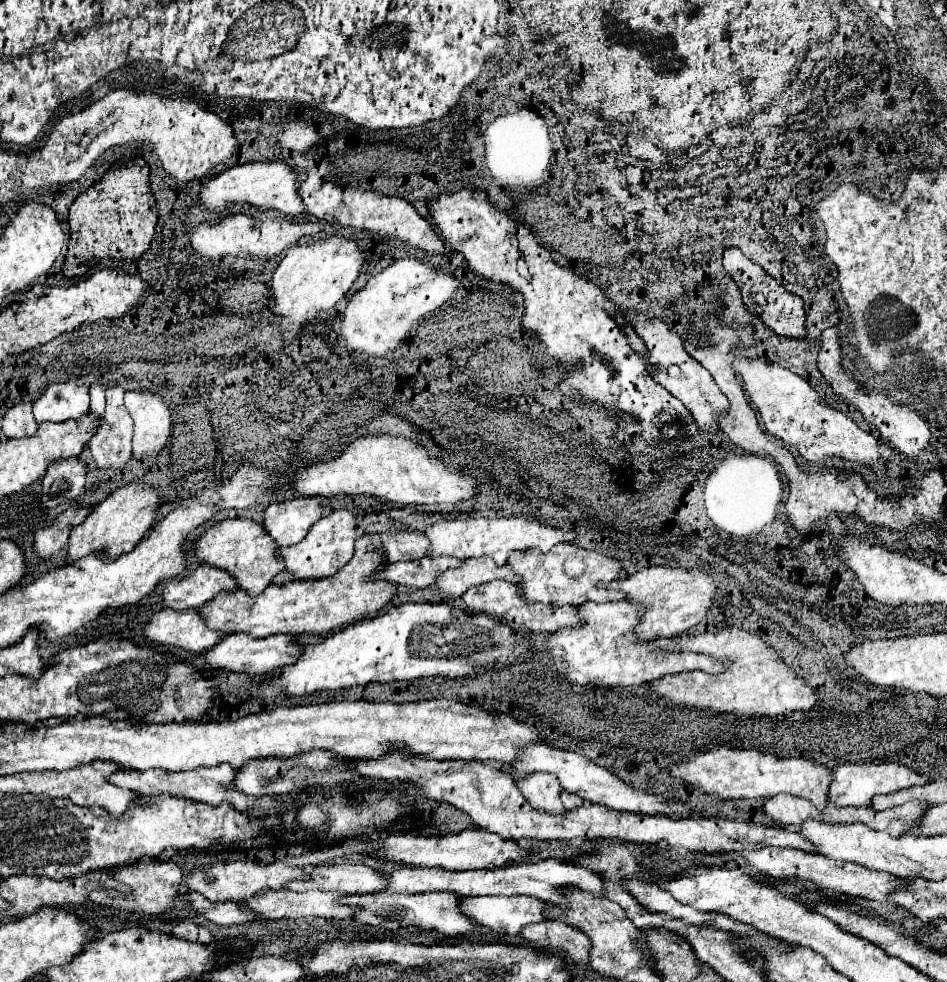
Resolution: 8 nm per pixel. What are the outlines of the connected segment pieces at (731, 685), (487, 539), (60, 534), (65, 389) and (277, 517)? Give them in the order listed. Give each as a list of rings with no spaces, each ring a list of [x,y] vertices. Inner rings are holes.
[[[726,629],[720,633],[704,633],[704,635],[692,635],[692,637],[674,637],[674,639],[662,639],[658,641],[668,651],[696,651],[696,653],[708,653],[716,657],[726,657],[732,661],[728,671],[720,675],[708,675],[704,671],[690,671],[680,675],[666,675],[658,681],[652,681],[652,689],[662,695],[668,701],[682,703],[688,707],[702,707],[702,709],[716,709],[722,713],[744,713],[744,715],[780,715],[786,711],[806,711],[812,709],[820,697],[796,671],[792,671],[790,665],[784,663],[784,657],[778,649],[770,647],[758,633],[746,631],[746,629]]]
[[[456,517],[452,521],[438,521],[426,529],[428,539],[432,541],[432,555],[448,555],[458,559],[470,559],[480,555],[492,555],[492,559],[500,565],[506,563],[510,551],[528,551],[542,549],[548,551],[560,543],[574,543],[576,533],[570,529],[556,529],[538,523],[536,519],[524,517],[502,517],[502,519],[484,519],[484,517]]]
[[[70,505],[64,513],[60,513],[52,525],[40,529],[34,537],[36,553],[44,559],[56,555],[62,547],[66,547],[70,531],[80,525],[90,513],[90,505]]]
[[[76,383],[50,385],[34,401],[34,417],[42,421],[66,421],[78,419],[90,409],[90,387]]]
[[[296,497],[272,503],[264,513],[264,527],[280,547],[300,543],[322,517],[322,505],[314,497]]]

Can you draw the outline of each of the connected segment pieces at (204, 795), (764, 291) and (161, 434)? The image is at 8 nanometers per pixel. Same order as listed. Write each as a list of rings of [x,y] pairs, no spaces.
[[[222,763],[220,767],[198,767],[192,771],[178,771],[178,773],[168,773],[168,771],[160,771],[160,769],[148,769],[144,773],[130,771],[130,769],[118,769],[108,777],[108,781],[112,781],[114,785],[118,785],[122,789],[136,791],[142,797],[170,793],[176,797],[184,797],[184,799],[192,799],[192,801],[200,801],[200,803],[208,803],[208,805],[218,805],[222,801],[228,801],[228,803],[232,803],[232,807],[236,807],[238,811],[244,811],[244,813],[250,813],[250,809],[254,809],[254,811],[266,815],[276,807],[276,799],[250,797],[250,795],[234,791],[232,777],[236,777],[236,771],[232,767],[228,767],[226,763]]]
[[[730,247],[724,251],[724,269],[740,287],[744,305],[752,315],[762,313],[762,309],[768,305],[776,307],[774,303],[782,299],[782,287],[776,283],[776,279],[772,279],[760,265],[750,261],[746,255],[742,255],[740,249]]]
[[[128,391],[124,401],[134,419],[134,459],[154,459],[172,433],[168,401],[144,391]]]

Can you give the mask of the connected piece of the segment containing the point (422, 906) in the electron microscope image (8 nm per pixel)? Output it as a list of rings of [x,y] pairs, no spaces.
[[[366,893],[366,895],[340,895],[338,903],[348,907],[360,907],[360,913],[354,919],[362,925],[372,925],[378,929],[398,929],[404,925],[416,925],[422,931],[438,931],[444,935],[464,935],[472,931],[470,919],[460,915],[456,907],[460,899],[452,893]]]

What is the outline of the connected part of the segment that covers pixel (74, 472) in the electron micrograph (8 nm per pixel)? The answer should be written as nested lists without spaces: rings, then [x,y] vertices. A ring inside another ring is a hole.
[[[68,459],[68,461],[54,461],[52,465],[48,465],[46,475],[42,479],[44,489],[52,487],[54,481],[68,481],[76,491],[84,489],[84,481],[86,481],[86,465],[80,459]]]

